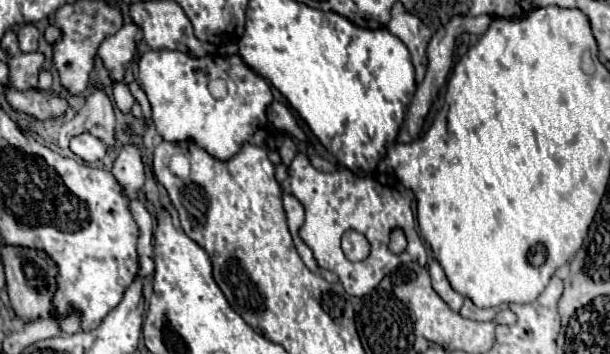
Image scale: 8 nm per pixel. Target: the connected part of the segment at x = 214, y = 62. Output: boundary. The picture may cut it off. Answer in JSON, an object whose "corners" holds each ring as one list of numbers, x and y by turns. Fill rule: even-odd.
{"corners":[[151,49,139,59,139,81,151,103,151,119,157,133,165,141,191,139,221,161,233,157,243,143,265,145,267,141,267,107,273,95,267,81,251,71,239,55,211,55,209,59,191,57,181,51],[217,77,227,81,229,93,223,99,215,99,207,89,207,81]]}

